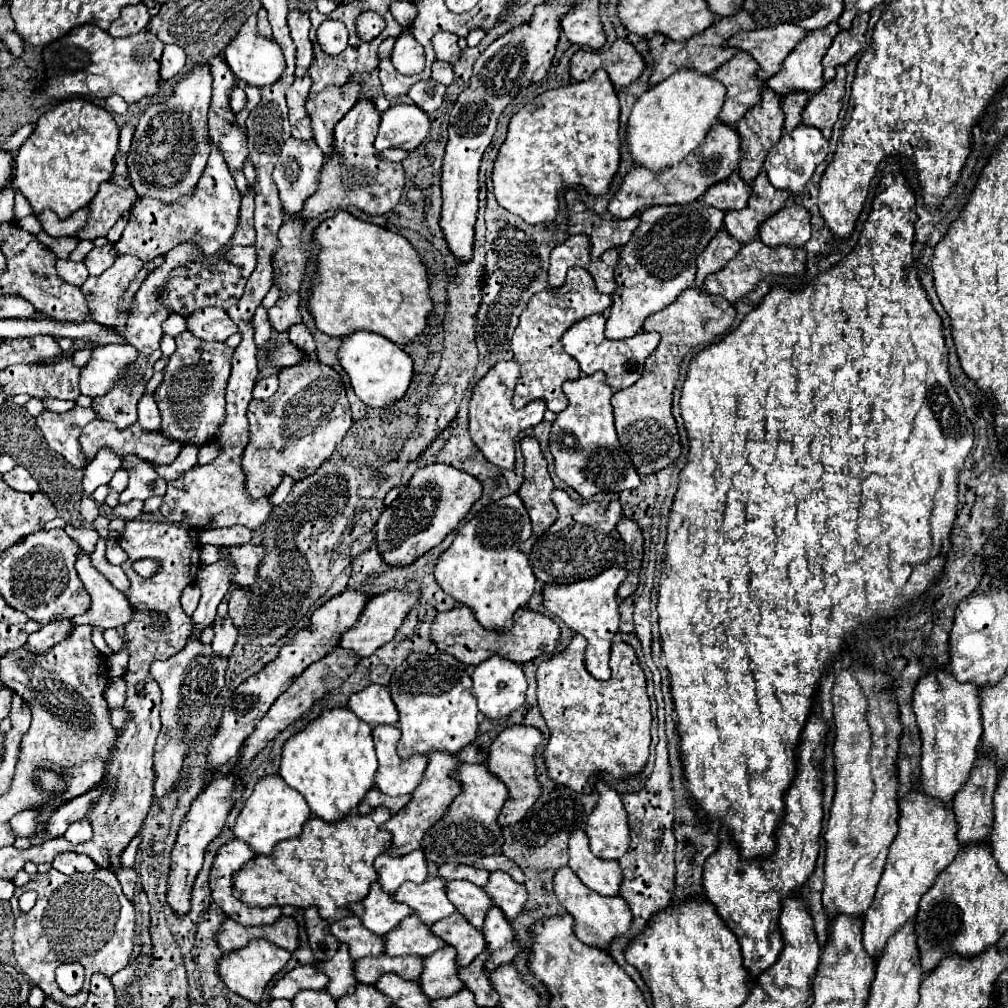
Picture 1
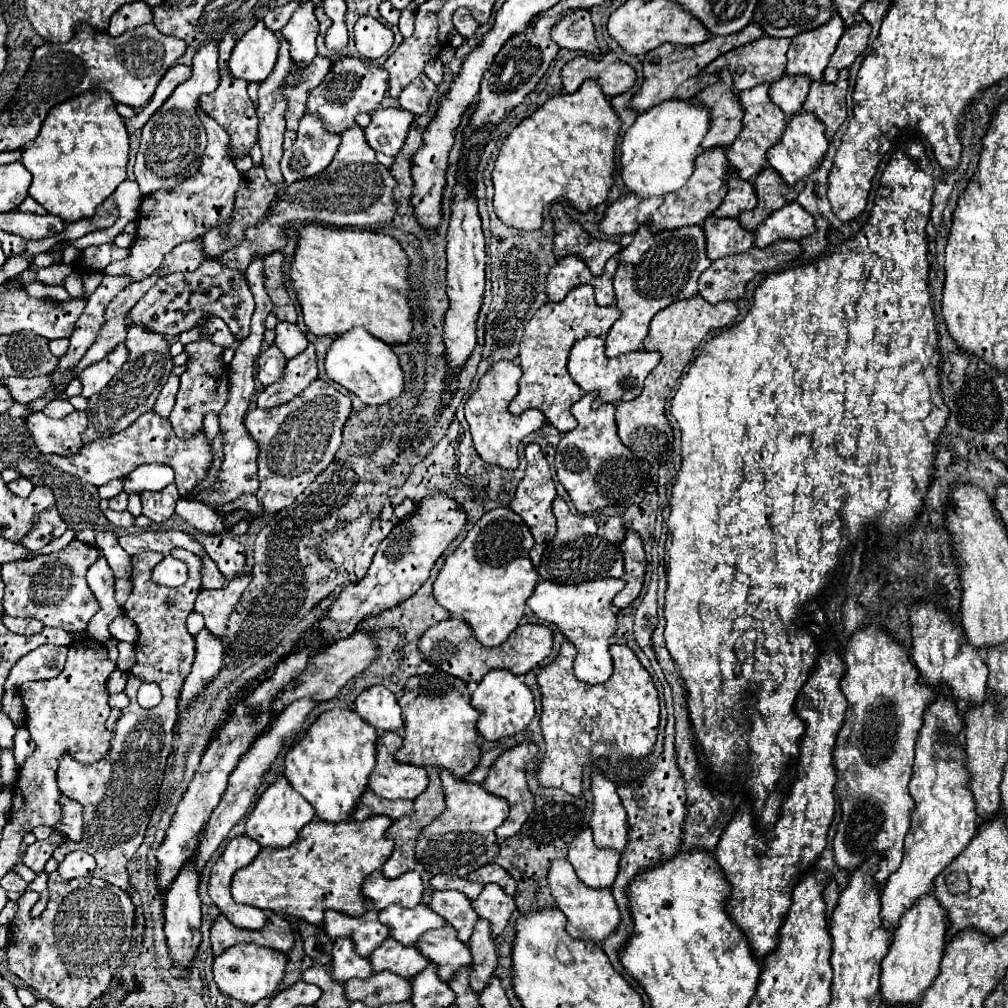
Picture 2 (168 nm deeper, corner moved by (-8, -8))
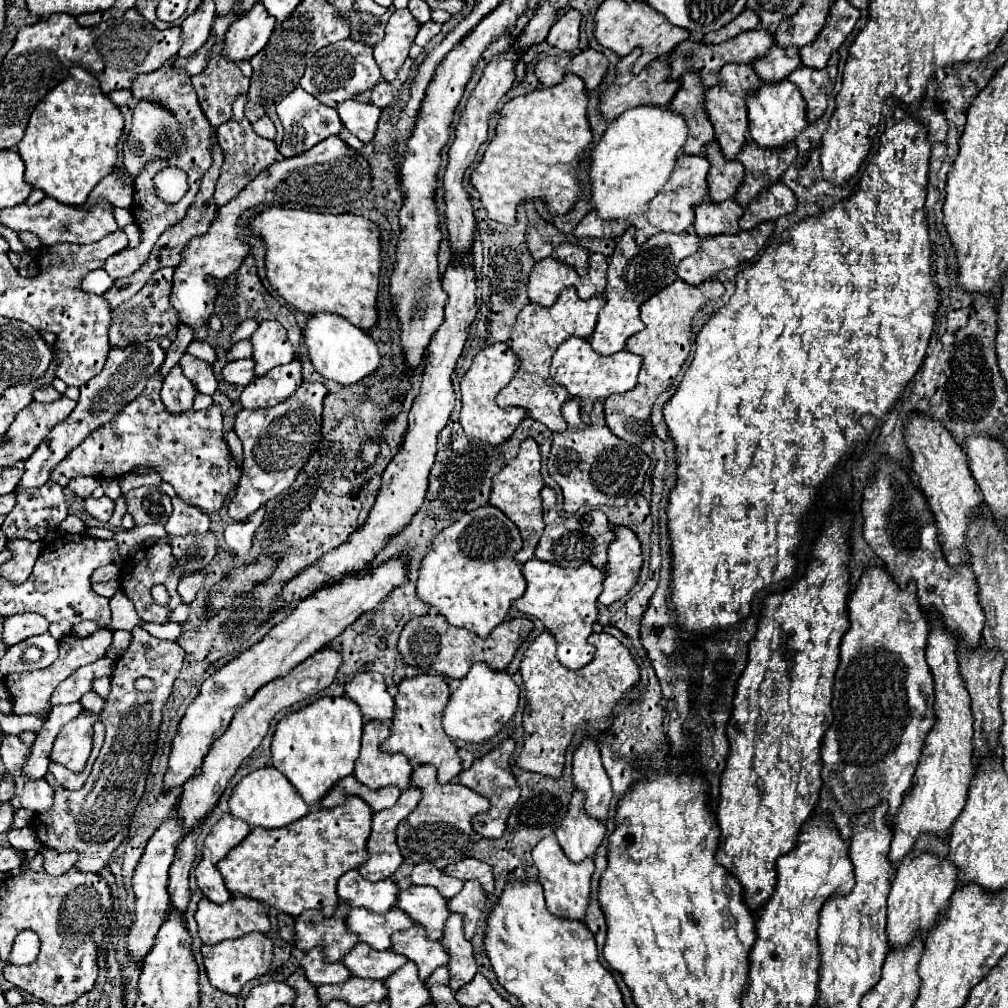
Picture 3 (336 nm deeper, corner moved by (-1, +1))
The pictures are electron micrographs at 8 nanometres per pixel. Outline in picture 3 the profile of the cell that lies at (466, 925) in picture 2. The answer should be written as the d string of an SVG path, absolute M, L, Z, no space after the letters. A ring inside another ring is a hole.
M411 886L409 890L399 892L395 906L409 914L415 924L423 926L429 938L441 940L445 920L451 912L447 910L447 900L437 890L431 886Z

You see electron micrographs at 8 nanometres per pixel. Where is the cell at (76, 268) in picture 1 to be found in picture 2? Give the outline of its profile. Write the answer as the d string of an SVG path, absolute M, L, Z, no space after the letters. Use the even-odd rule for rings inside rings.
M56 263L56 265L50 265L46 269L38 269L36 275L38 275L38 281L46 283L46 285L64 285L64 279L72 273L72 267L64 265L64 263Z

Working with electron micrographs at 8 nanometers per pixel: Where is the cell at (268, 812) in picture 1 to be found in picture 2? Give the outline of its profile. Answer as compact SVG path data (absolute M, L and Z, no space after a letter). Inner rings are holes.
M286 777L276 779L258 799L254 811L248 815L246 821L246 835L254 841L260 843L260 847L270 847L270 849L282 849L288 847L296 841L300 829L308 825L314 819L314 807L298 793L292 789Z

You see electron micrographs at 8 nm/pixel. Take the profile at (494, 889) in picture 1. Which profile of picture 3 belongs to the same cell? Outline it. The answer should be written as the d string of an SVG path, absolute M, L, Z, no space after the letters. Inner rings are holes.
M477 880L473 882L465 882L463 890L459 894L455 894L447 906L451 912L463 914L463 930L465 930L465 938L471 940L477 928L477 920L483 914L483 906L487 902L487 894L481 888L481 884Z

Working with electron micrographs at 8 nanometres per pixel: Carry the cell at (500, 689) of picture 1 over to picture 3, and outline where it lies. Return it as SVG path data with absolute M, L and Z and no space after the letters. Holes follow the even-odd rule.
M477 662L471 666L469 674L461 680L459 688L451 692L449 704L441 720L445 734L453 742L467 742L467 744L485 742L493 738L503 728L503 724L507 724L513 718L517 710L517 702L519 702L519 688L511 680L511 676L499 670L493 672L483 662Z

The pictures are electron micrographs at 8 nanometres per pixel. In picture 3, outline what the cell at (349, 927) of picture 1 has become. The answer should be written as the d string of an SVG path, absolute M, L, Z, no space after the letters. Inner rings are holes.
M313 948L311 952L305 954L305 958L301 960L301 970L313 986L341 984L349 980L349 970L341 962L333 962L333 964L323 962L321 948Z

